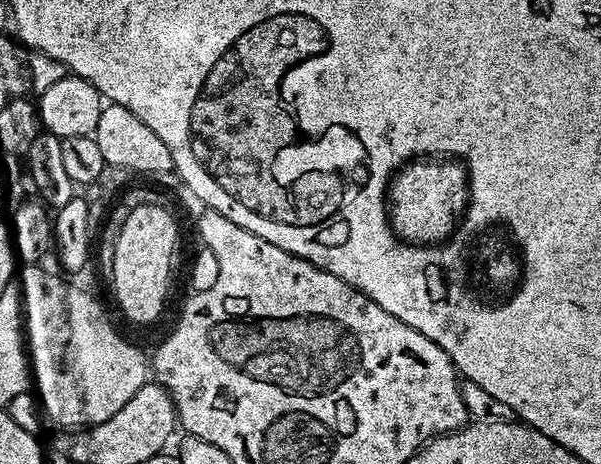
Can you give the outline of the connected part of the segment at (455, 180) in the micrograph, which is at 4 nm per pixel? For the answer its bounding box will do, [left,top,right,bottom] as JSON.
[389,157,469,239]

